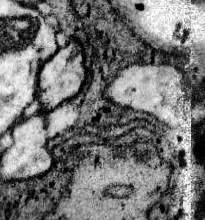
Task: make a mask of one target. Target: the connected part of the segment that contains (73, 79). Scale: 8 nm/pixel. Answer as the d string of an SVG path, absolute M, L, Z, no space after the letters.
M69 41L67 47L59 49L39 71L37 79L37 101L43 113L53 111L63 101L73 99L85 81L83 53L77 41Z

